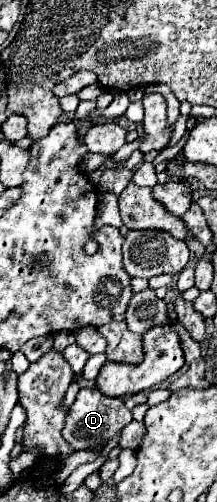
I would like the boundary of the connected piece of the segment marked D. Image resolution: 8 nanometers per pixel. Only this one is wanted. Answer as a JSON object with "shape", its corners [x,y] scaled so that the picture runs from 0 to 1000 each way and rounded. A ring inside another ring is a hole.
{"shape":[[[373,773],[355,785],[355,797],[318,809],[290,873],[336,896],[429,896],[475,892],[493,880],[512,880],[585,845],[604,841],[604,817],[576,813],[558,793],[502,793],[475,789],[456,777]]]}

